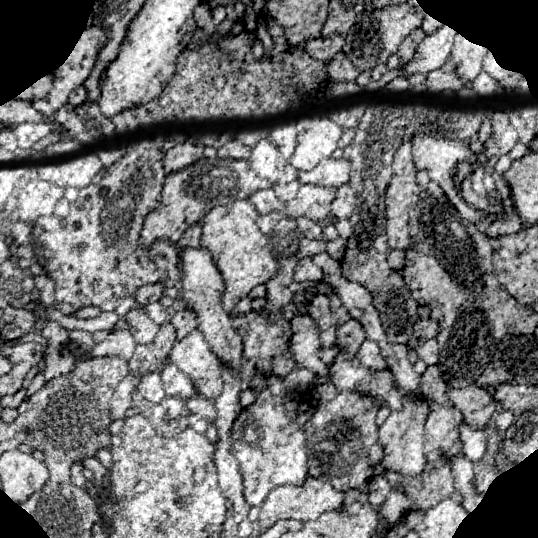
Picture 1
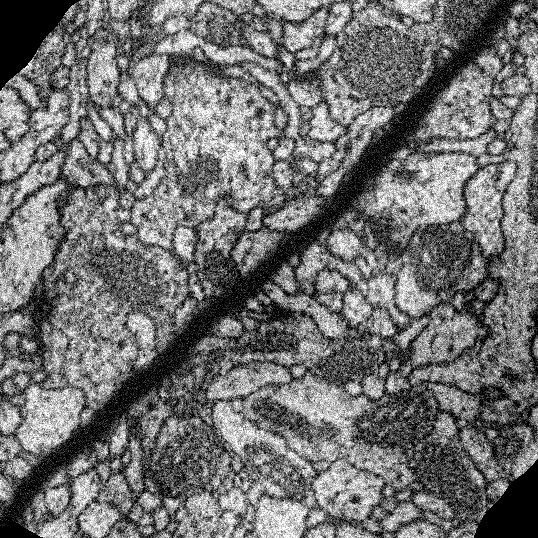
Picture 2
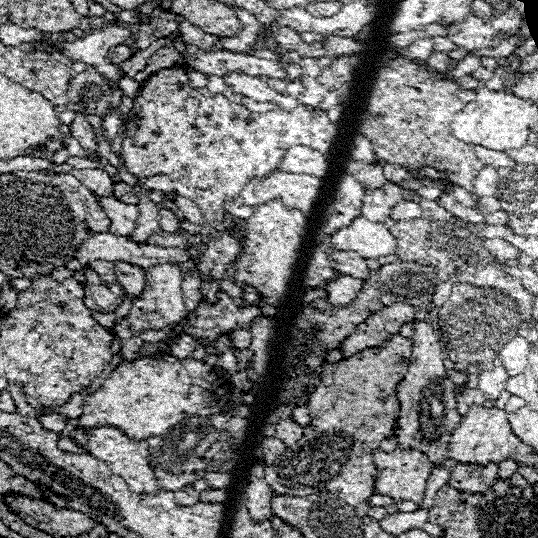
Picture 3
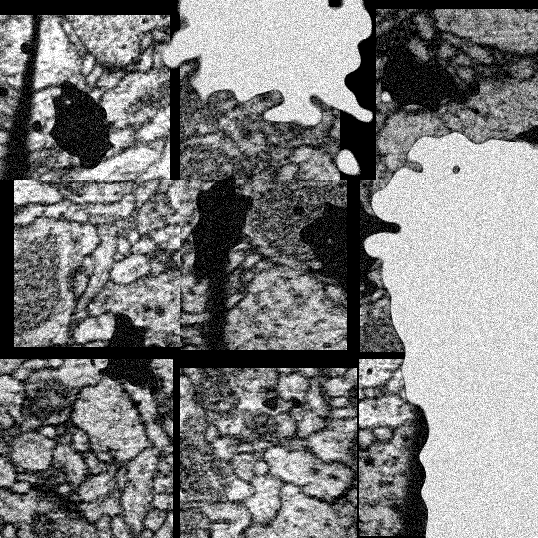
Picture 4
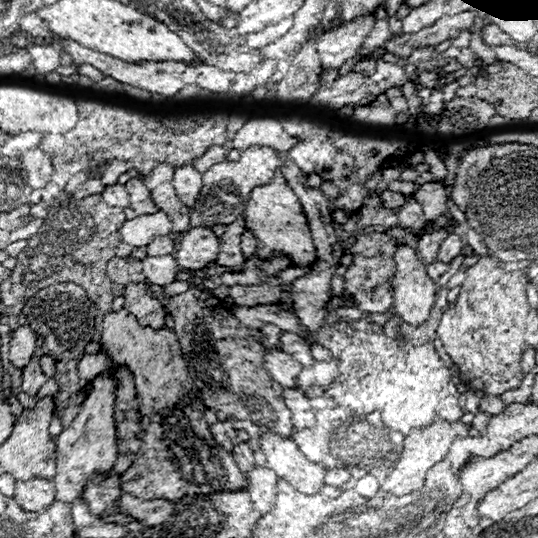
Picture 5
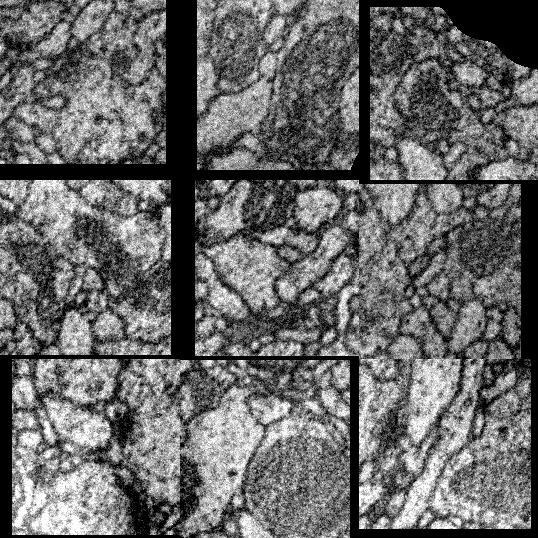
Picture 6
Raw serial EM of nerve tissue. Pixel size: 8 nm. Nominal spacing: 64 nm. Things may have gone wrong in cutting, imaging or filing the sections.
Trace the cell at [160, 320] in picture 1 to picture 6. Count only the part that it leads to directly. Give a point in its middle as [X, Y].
[342, 371]

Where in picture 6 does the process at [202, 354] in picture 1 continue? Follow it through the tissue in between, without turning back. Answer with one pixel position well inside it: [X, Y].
[73, 422]

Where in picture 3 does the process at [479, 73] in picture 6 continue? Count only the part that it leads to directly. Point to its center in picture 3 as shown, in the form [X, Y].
[514, 355]

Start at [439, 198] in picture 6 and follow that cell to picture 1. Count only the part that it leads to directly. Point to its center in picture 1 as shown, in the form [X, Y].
[342, 68]

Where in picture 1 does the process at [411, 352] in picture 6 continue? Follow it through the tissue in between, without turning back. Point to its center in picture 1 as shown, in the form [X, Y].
[266, 160]

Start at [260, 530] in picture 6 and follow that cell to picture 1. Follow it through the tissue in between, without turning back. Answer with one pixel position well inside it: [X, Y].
[22, 474]

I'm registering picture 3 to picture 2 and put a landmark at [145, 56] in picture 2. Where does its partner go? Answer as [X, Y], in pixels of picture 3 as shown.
[164, 43]

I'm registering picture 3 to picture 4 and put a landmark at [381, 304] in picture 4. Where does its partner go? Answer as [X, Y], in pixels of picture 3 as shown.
[523, 484]

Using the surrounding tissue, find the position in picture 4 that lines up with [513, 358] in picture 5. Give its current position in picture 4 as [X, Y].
[137, 31]

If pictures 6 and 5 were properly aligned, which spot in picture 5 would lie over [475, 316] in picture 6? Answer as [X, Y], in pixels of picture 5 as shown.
[129, 237]

